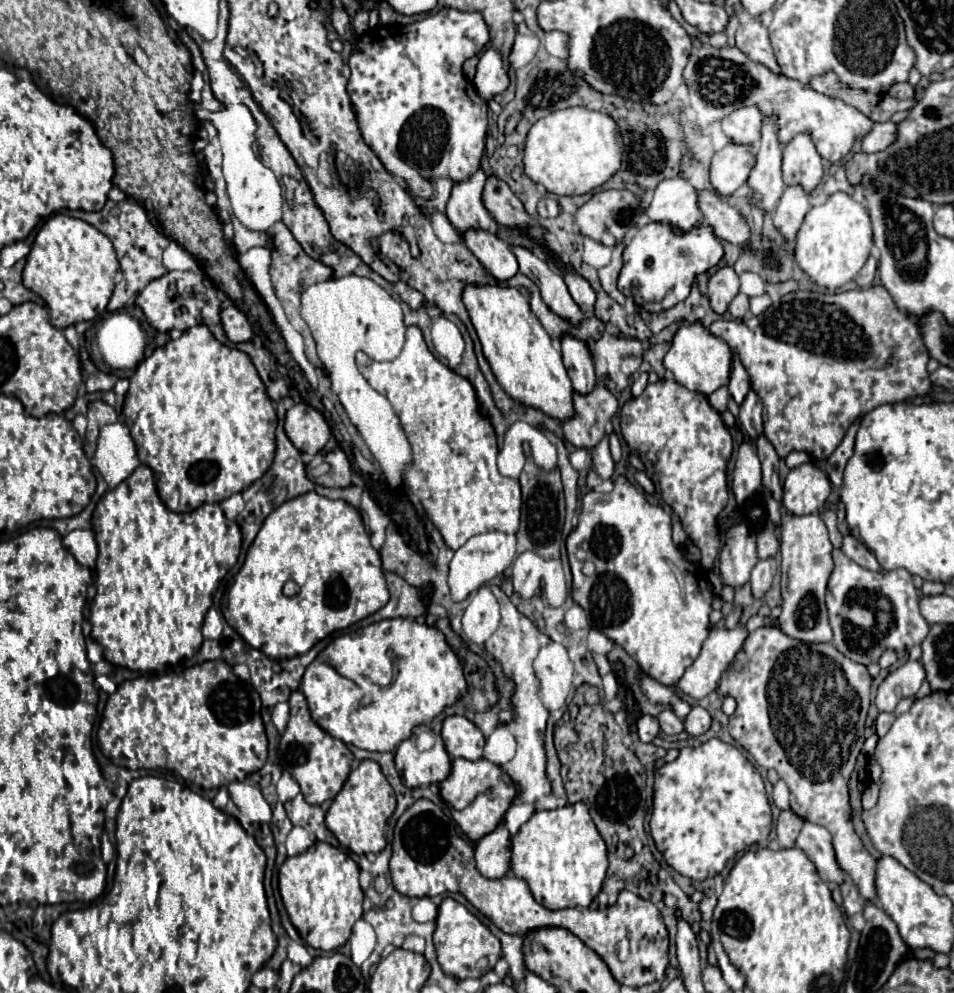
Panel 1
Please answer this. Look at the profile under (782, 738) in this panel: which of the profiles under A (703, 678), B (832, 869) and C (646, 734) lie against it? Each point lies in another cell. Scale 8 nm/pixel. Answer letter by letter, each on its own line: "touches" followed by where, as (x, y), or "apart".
A: touches (734, 662)
B: touches (831, 844)
C: apart

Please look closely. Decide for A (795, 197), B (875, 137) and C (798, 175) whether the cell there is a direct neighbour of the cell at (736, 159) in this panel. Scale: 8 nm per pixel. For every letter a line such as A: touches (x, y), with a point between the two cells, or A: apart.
A: apart
B: apart
C: apart

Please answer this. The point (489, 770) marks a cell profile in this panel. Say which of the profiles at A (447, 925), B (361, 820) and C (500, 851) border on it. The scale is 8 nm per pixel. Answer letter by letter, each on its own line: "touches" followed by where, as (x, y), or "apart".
A: apart
B: apart
C: touches (488, 833)

